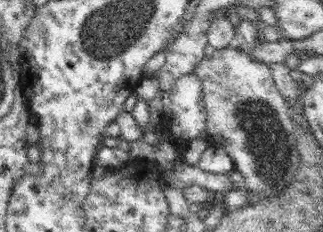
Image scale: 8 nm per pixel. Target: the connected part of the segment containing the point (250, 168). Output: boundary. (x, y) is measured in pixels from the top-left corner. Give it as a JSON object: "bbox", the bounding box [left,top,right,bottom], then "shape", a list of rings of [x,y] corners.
{"bbox":[194,44,300,199],"shape":[[[231,44],[215,51],[209,58],[202,59],[194,72],[202,82],[208,140],[222,147],[234,161],[233,169],[244,177],[241,188],[247,193],[260,193],[261,199],[276,197],[276,194],[288,189],[294,183],[300,165],[300,154],[293,132],[294,124],[289,116],[290,105],[276,87],[270,65],[250,58],[249,54],[237,44]]]}

